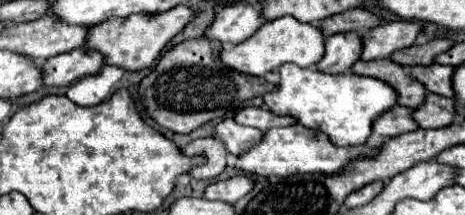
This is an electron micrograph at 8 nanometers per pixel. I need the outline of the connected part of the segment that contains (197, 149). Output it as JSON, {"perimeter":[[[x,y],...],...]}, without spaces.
{"perimeter":[[[214,137],[196,139],[196,141],[188,143],[186,147],[182,147],[180,151],[188,157],[200,155],[200,157],[206,159],[204,165],[192,167],[188,171],[188,175],[194,177],[194,179],[214,179],[226,169],[226,149],[224,149],[222,141],[216,141]]]}

